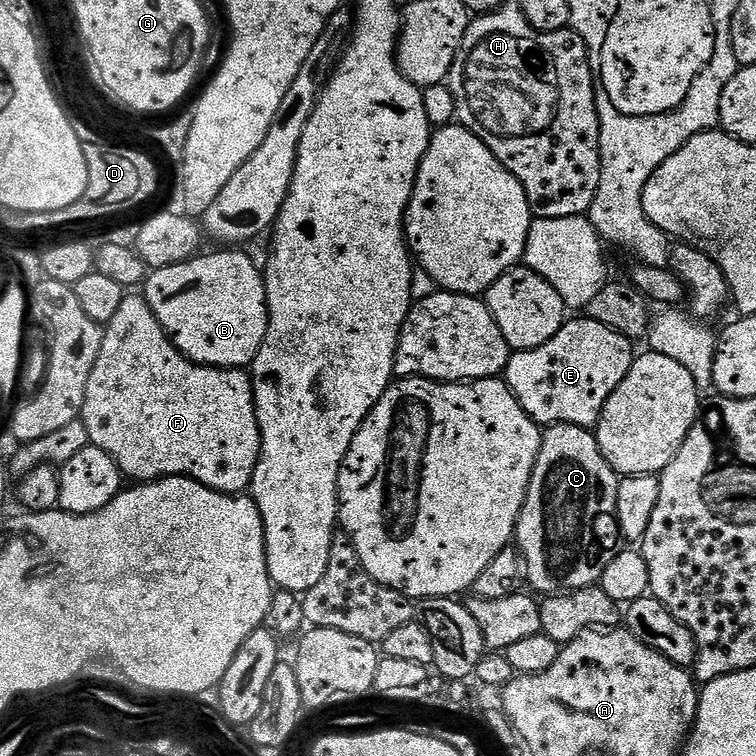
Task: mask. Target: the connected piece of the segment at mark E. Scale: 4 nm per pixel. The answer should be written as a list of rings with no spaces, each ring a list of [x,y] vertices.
[[[569,319],[550,342],[534,350],[512,352],[502,376],[535,424],[573,424],[592,430],[600,421],[606,398],[614,394],[618,382],[630,370],[634,359],[632,344],[629,337],[597,320]]]

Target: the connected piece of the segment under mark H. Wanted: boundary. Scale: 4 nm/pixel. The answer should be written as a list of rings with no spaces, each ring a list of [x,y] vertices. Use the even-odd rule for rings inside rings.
[[[505,2],[493,12],[477,15],[466,30],[466,38],[462,38],[462,46],[454,58],[454,66],[450,70],[446,81],[449,90],[454,94],[456,103],[456,120],[465,128],[469,128],[477,138],[522,182],[526,190],[526,198],[532,207],[533,217],[536,218],[570,218],[571,216],[585,215],[594,202],[594,194],[598,194],[600,181],[600,119],[596,109],[596,79],[592,77],[590,58],[586,50],[586,42],[577,33],[571,30],[563,32],[539,32],[526,22],[526,14],[520,9],[519,3]]]

